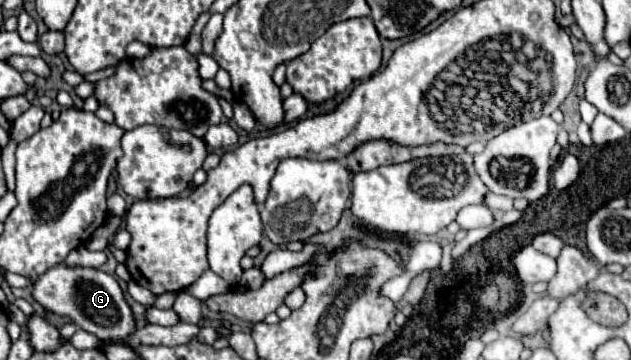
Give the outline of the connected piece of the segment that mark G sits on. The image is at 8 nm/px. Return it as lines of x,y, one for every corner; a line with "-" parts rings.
66,263
50,267
46,273
38,275
32,283
32,297
48,311
68,317
80,329
94,333
102,339
118,341
118,337
128,337
130,329
134,329
134,317
124,301
122,289
116,279
100,269
92,267
70,267

